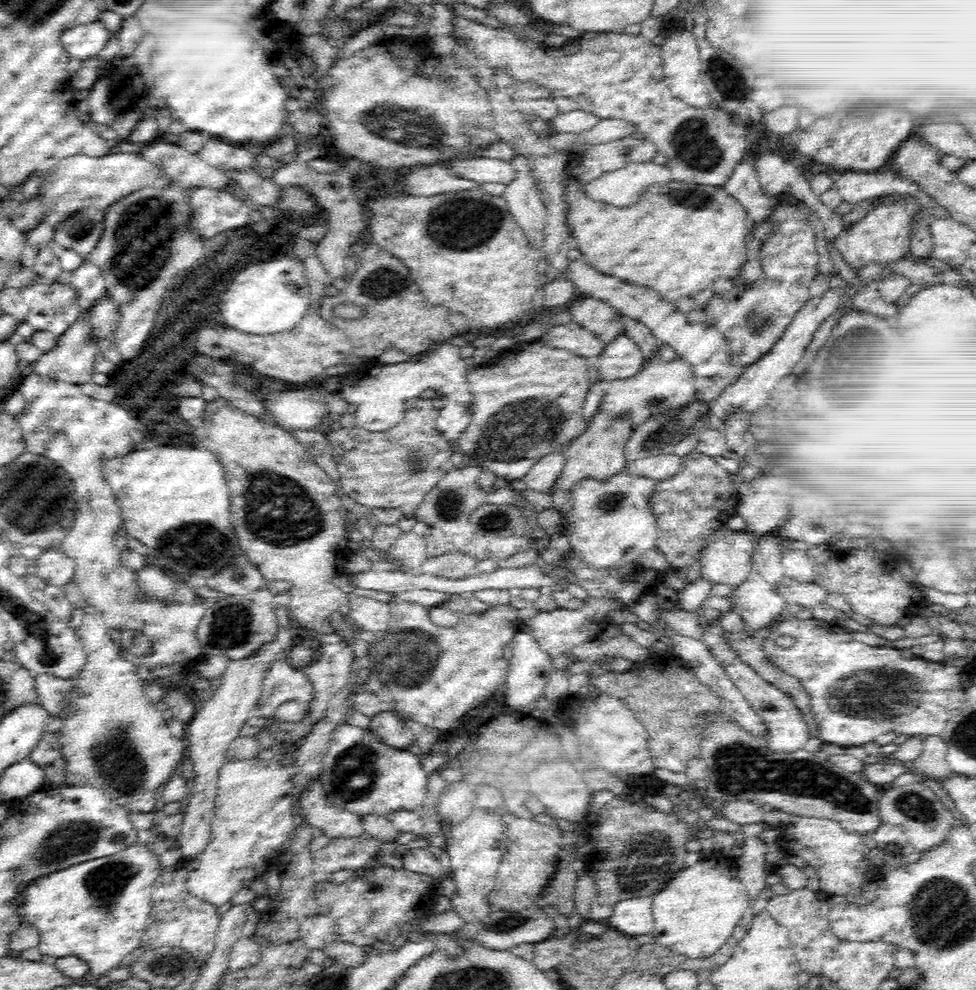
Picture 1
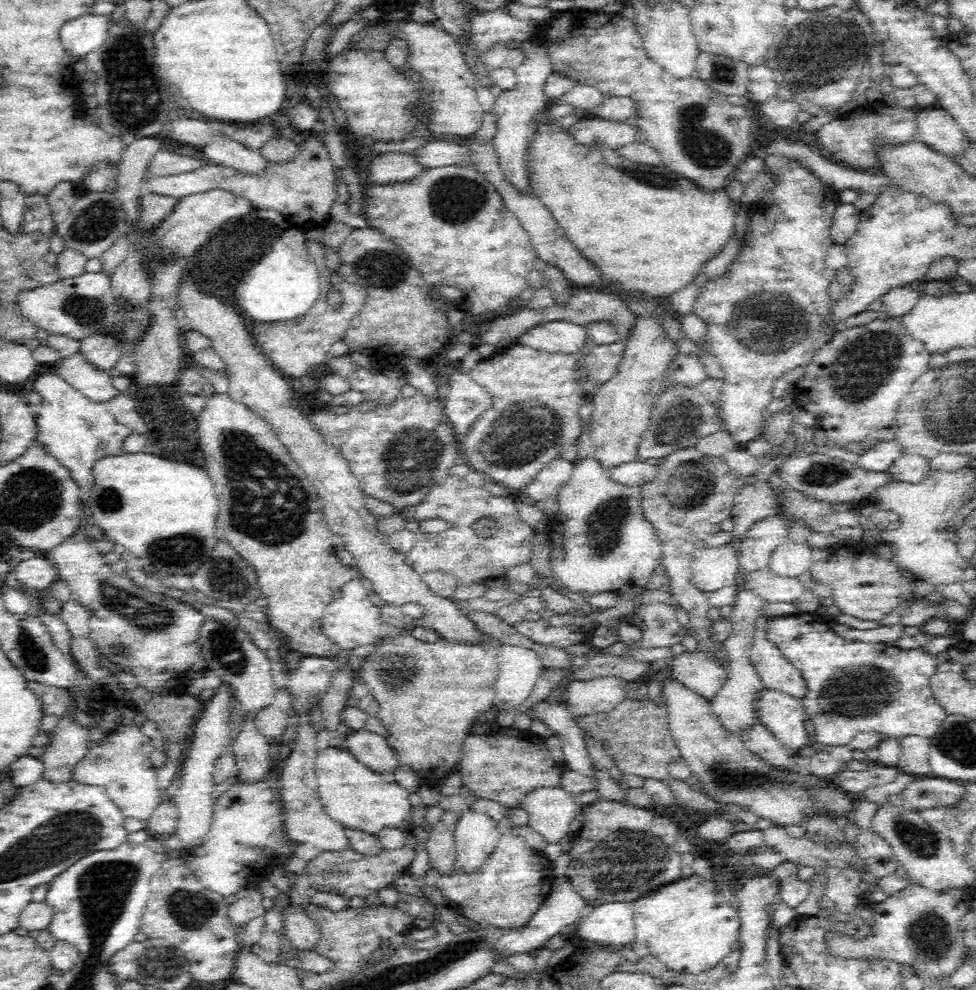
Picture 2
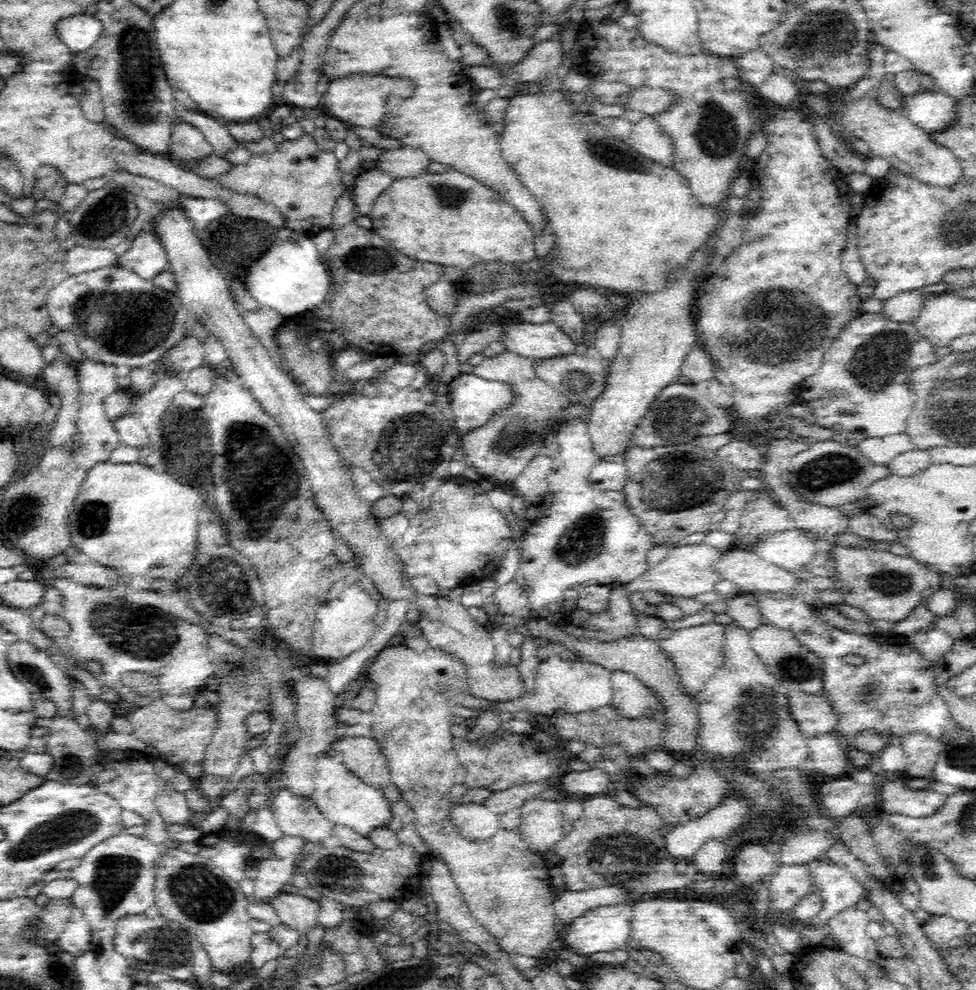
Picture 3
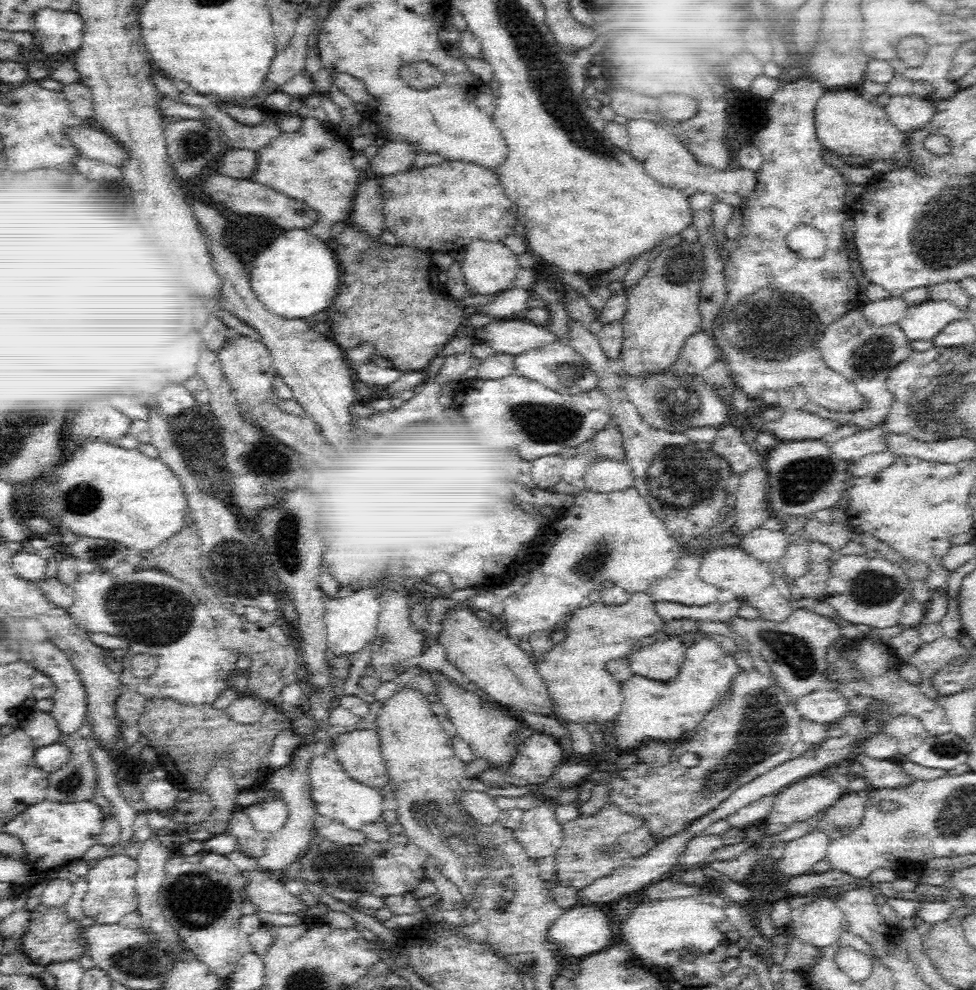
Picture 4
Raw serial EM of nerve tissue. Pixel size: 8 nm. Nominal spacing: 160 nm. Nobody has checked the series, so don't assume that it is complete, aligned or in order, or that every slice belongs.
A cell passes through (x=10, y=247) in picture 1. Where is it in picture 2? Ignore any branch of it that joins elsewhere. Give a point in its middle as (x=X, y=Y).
(x=12, y=201)

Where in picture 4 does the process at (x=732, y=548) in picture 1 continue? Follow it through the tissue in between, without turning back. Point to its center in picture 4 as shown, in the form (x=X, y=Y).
(x=684, y=585)

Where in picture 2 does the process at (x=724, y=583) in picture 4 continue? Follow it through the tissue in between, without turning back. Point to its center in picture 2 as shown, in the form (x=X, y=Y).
(x=775, y=589)

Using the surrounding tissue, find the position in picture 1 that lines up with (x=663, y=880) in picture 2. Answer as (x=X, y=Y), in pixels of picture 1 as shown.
(x=676, y=871)

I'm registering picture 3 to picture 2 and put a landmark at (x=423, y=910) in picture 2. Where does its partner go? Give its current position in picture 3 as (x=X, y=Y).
(x=423, y=915)

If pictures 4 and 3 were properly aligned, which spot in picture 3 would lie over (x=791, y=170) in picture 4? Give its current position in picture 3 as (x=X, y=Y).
(x=796, y=162)

